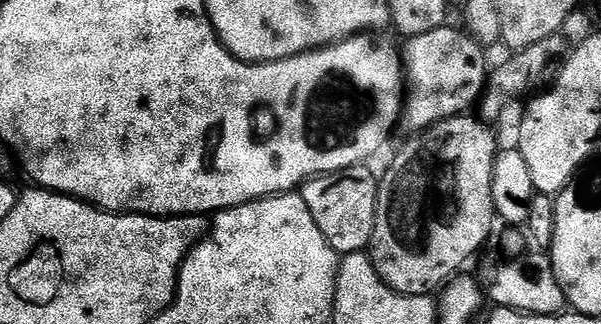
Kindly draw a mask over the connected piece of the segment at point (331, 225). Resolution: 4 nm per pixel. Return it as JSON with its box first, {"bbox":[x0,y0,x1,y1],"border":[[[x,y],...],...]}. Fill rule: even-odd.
{"bbox":[300,167,378,252],"border":[[[365,167],[348,168],[328,176],[315,176],[300,189],[308,214],[320,226],[320,234],[339,252],[361,252],[369,249],[372,230],[376,222],[378,180],[366,173]]]}

